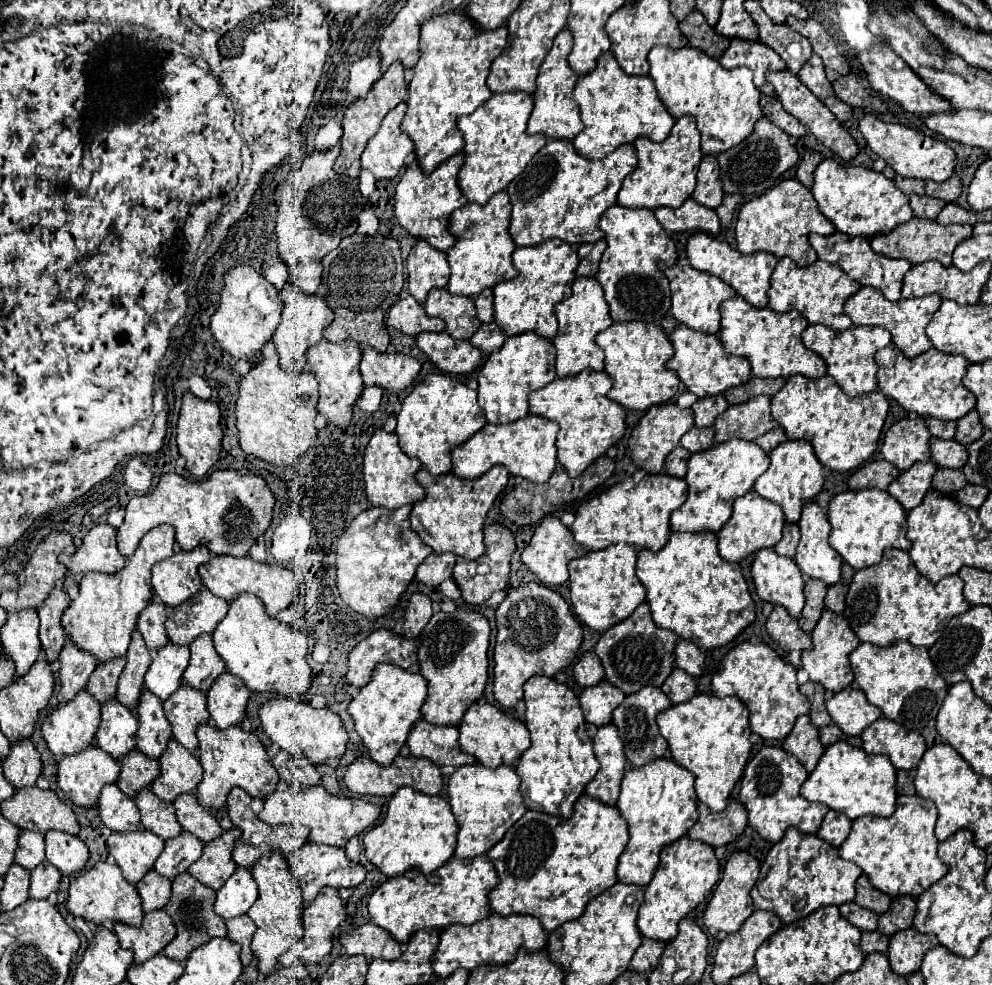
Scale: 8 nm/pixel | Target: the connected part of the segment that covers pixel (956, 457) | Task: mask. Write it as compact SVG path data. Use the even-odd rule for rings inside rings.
M931 438L931 460L941 468L963 468L967 460L967 448L955 440Z

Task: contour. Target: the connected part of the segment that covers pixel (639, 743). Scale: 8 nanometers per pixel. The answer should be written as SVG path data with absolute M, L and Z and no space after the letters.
M645 686L639 692L633 692L633 694L625 696L625 700L613 710L613 724L617 726L619 736L621 736L623 744L625 744L625 756L627 756L627 760L633 766L647 764L649 760L659 758L659 756L665 754L667 742L665 742L665 738L661 736L661 732L657 728L655 716L661 710L669 708L669 706L671 706L671 700L661 692L661 688L657 688L657 686Z

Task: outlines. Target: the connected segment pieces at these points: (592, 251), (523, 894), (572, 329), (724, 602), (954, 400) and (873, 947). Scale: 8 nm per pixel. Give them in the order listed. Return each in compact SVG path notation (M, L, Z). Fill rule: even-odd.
M597 240L595 244L581 244L577 254L579 254L579 266L577 266L577 276L595 276L597 266L601 260L601 254L605 250L605 240Z
M587 794L579 796L579 800L573 806L573 814L569 818L527 810L505 832L503 840L499 840L487 852L499 876L499 884L489 894L491 910L501 916L509 916L515 912L535 916L539 918L545 932L553 932L561 924L581 916L591 898L599 896L601 892L605 892L609 886L617 882L617 874L615 874L617 862L619 862L623 848L627 846L627 840L629 840L627 822L625 818L621 818L619 810Z
M577 278L573 282L573 292L567 300L559 302L555 306L555 316L559 320L559 332L553 338L553 344L557 348L557 376L571 376L577 374L585 368L591 370L603 370L605 366L605 352L597 346L595 336L609 328L613 324L611 316L609 316L609 306L603 298L601 286L597 284L595 278Z
M671 532L669 542L653 552L639 550L637 552L637 578L647 590L647 602L651 606L651 614L657 626L673 630L679 638L691 640L699 648L717 648L731 642L745 626L755 620L755 604L749 594L747 582L741 574L741 566L737 562L727 562L719 556L717 536L713 532Z
M889 344L875 354L875 362L879 366L879 390L887 398L891 396L897 400L905 410L913 410L923 418L931 416L939 420L959 420L975 408L975 396L961 384L969 364L963 356L949 356L931 348L915 358L907 358L895 344Z
M879 930L863 932L863 936L861 936L861 950L865 954L871 954L871 952L887 952L887 944L889 944L889 936L881 934Z

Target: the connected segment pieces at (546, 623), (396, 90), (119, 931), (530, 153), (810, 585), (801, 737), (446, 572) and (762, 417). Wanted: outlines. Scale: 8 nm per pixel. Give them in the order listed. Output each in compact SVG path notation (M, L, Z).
M529 582L509 590L497 608L497 642L493 650L493 692L503 708L513 708L523 698L523 684L533 674L555 676L575 660L583 628L563 596L543 584Z
M393 62L385 72L383 76L371 86L371 90L367 92L365 98L359 98L355 100L353 104L347 106L345 110L345 116L343 116L343 136L341 136L341 152L335 160L335 168L337 172L341 174L347 174L347 176L353 176L357 178L359 176L359 170L361 170L361 164L359 164L359 158L367 146L367 142L373 138L373 134L379 130L379 124L383 120L383 116L393 110L399 102L405 102L407 100L407 82L405 82L405 66L401 62Z
M165 908L145 912L139 928L129 924L115 924L113 930L121 942L121 948L131 948L135 952L135 964L161 952L175 936L175 924Z
M497 92L473 114L457 120L465 140L465 162L459 170L459 188L469 202L487 204L489 198L507 188L523 172L527 162L545 146L545 134L527 134L527 122L533 110L533 96L527 92Z
M809 578L805 582L805 608L803 608L803 614L799 618L799 626L805 630L805 632L811 632L817 624L817 620L821 618L821 612L823 612L823 600L825 600L825 592L827 592L827 586L821 582L821 580L813 580Z
M799 716L789 736L783 740L783 750L793 754L807 772L813 772L817 766L817 760L821 758L821 752L825 750L819 742L817 728L811 726L809 716Z
M451 552L445 554L431 554L419 564L415 578L427 586L439 586L443 580L447 580L453 574L455 556Z
M755 396L747 402L729 406L721 416L715 418L715 442L725 442L729 438L755 440L757 436L763 436L767 430L777 426L769 404L769 396Z

